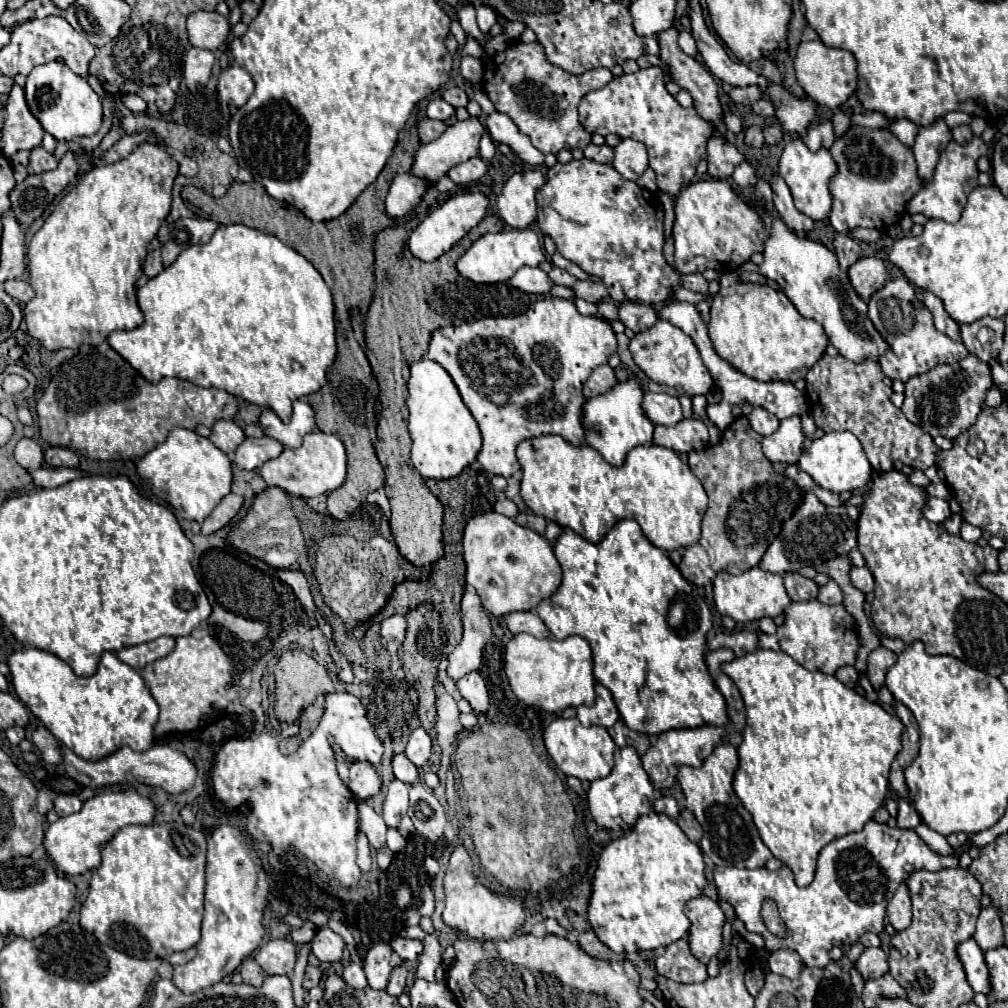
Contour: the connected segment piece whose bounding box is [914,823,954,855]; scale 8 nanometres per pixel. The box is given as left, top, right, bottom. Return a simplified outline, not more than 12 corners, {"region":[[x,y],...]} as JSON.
{"region":[[924,823],[914,831],[934,853],[954,855],[946,837]]}

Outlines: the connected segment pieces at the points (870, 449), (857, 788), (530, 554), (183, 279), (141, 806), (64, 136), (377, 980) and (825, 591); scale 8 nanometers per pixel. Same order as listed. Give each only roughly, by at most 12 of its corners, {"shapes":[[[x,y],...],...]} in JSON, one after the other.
{"shapes":[[[822,355],[816,427],[854,433],[876,471],[920,471],[940,447],[892,405],[878,361]],[[784,651],[724,663],[734,791],[798,887],[884,803],[904,725]],[[496,511],[468,519],[466,585],[494,617],[562,583],[546,537]],[[220,225],[108,343],[146,381],[270,407],[326,383],[332,293]],[[134,789],[106,791],[44,833],[64,875],[100,865],[126,825],[148,825],[154,803]],[[68,65],[32,69],[26,101],[58,141],[94,135],[102,99]],[[376,943],[364,959],[372,989],[386,989],[392,973],[388,943]],[[834,581],[820,587],[818,601],[840,605],[842,591]]]}

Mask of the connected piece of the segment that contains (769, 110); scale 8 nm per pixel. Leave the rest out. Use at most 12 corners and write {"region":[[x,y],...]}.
{"region":[[766,97],[752,105],[754,113],[774,117],[774,105]]}

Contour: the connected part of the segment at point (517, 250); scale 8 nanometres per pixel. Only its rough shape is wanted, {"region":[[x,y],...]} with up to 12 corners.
{"region":[[532,229],[486,233],[458,259],[464,279],[504,283],[546,259]]}

